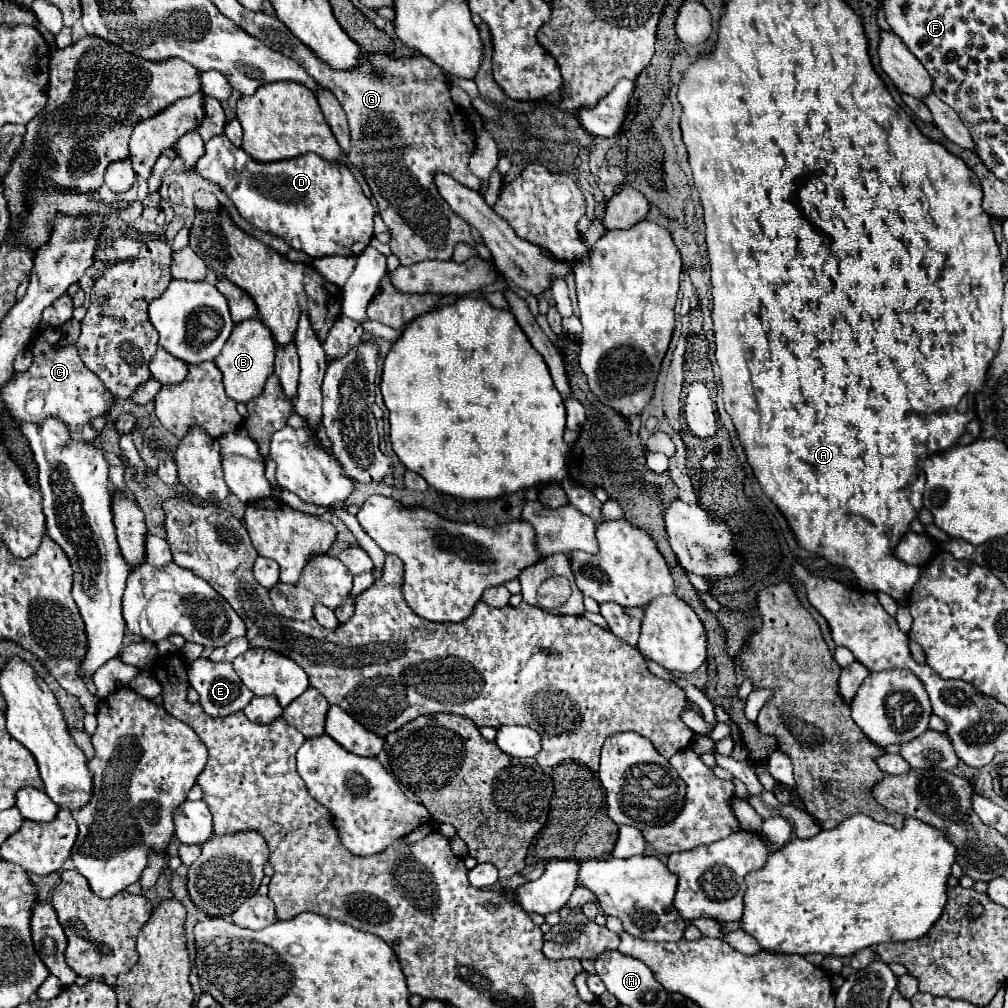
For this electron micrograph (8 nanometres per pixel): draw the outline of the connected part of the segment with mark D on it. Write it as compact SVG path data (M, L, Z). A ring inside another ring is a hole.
M217 135L205 143L205 155L197 161L197 171L201 177L219 185L249 223L253 223L261 231L283 237L293 249L299 249L309 257L325 255L357 257L371 243L375 209L371 201L363 195L361 185L357 183L353 173L341 163L329 163L315 153L307 153L301 157L293 157L291 161L259 165L257 161L251 161L251 157L247 157L243 149L231 145L231 141L225 135Z

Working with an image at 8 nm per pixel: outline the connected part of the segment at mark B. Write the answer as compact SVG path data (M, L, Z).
M259 319L235 325L231 337L227 339L227 345L215 359L215 365L223 373L227 397L237 403L249 403L253 397L259 397L263 393L267 377L273 373L273 357L275 357L275 341L269 327L265 327Z

